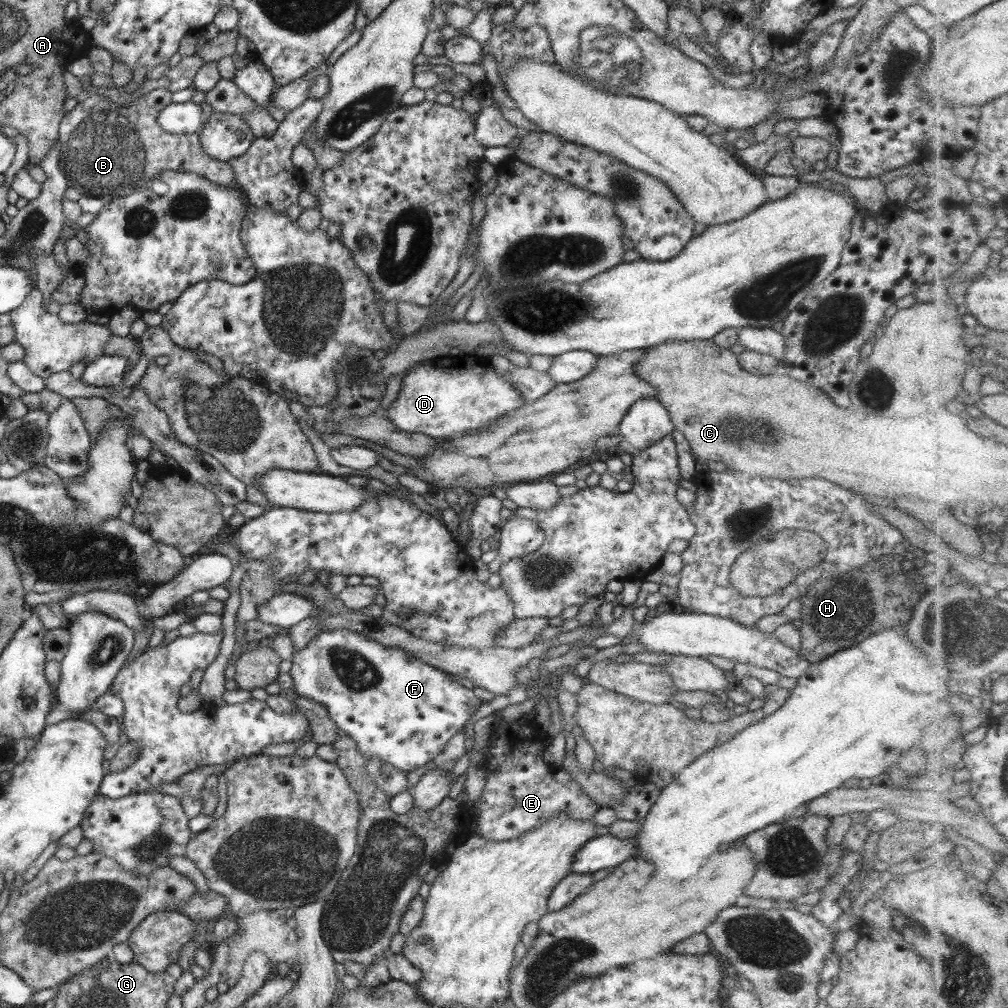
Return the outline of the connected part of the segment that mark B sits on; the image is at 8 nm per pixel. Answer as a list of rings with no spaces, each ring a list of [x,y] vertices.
[[[155,88],[150,92],[131,99],[125,105],[115,105],[107,96],[99,93],[89,94],[82,102],[78,102],[70,111],[64,113],[64,118],[58,124],[58,140],[61,144],[59,151],[59,168],[67,180],[69,188],[75,188],[80,194],[100,198],[105,204],[119,196],[142,192],[145,182],[153,179],[163,170],[183,170],[195,172],[205,180],[222,186],[235,186],[231,166],[207,156],[201,148],[198,134],[173,135],[164,132],[157,124],[157,115],[163,107],[171,104],[171,93],[163,88]]]

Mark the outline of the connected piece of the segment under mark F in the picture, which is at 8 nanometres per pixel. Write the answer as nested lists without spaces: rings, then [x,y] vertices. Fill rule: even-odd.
[[[345,628],[319,631],[307,641],[305,647],[294,651],[289,659],[292,662],[288,672],[291,688],[297,696],[321,704],[338,730],[353,740],[363,758],[381,759],[404,773],[439,756],[445,743],[461,730],[461,726],[482,703],[471,689],[457,682],[457,677],[427,666],[399,648],[383,647],[363,634]],[[317,680],[323,680],[325,689],[319,688]]]

